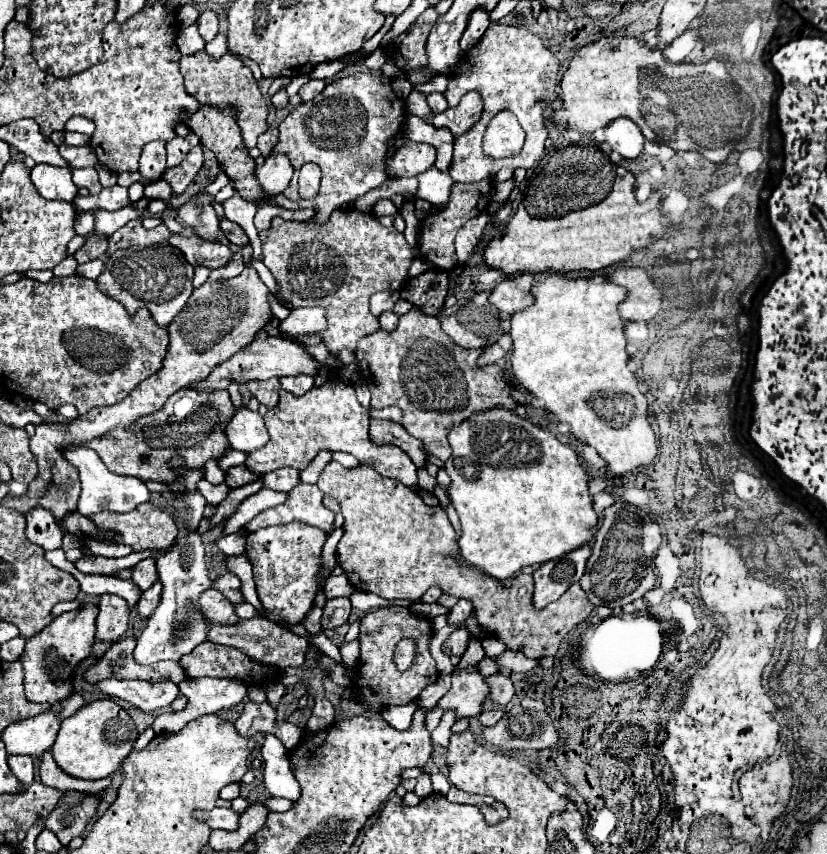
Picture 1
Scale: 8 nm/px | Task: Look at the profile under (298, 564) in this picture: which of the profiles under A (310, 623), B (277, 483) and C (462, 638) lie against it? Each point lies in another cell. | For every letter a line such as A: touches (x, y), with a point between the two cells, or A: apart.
A: touches (307, 612)
B: apart
C: apart

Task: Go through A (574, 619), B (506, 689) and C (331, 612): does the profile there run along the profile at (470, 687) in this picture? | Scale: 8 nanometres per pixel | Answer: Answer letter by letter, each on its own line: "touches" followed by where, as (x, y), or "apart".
A: apart
B: touches (489, 689)
C: apart

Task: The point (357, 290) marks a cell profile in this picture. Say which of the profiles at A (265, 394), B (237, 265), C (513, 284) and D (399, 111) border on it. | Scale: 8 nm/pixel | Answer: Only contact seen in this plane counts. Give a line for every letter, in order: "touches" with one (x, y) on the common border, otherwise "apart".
A: apart
B: apart
C: apart
D: touches (327, 218)

